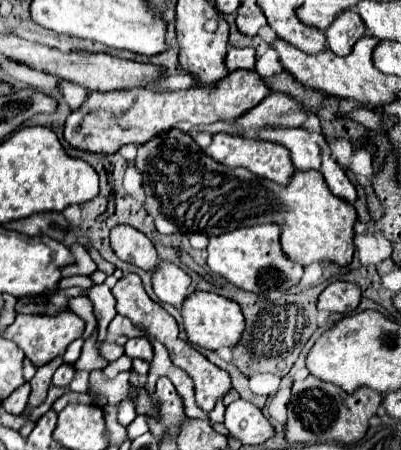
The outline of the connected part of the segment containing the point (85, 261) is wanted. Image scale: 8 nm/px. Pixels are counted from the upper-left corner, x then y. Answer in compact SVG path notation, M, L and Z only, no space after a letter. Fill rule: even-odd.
M73 244L73 246L71 246L71 254L75 256L75 264L71 264L71 266L67 266L67 268L63 270L65 276L75 276L75 274L91 276L91 274L97 270L95 262L91 260L91 256L87 254L87 250L85 250L83 246Z

